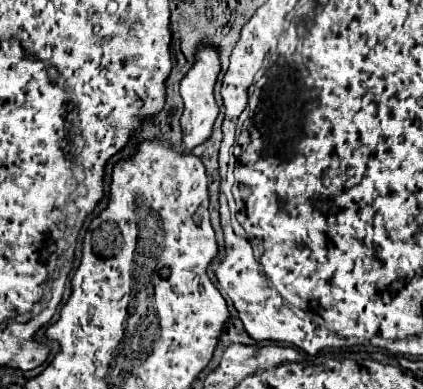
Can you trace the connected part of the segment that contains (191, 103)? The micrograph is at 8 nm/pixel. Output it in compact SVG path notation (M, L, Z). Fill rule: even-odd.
M199 46L197 62L181 82L181 96L183 96L183 102L185 102L185 112L181 116L183 148L185 150L193 150L195 146L207 142L209 136L211 136L213 122L219 114L219 106L213 98L213 86L217 82L217 76L219 76L219 60L217 60L215 48L213 46Z

